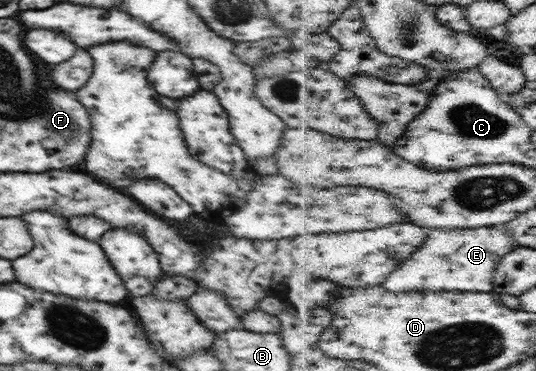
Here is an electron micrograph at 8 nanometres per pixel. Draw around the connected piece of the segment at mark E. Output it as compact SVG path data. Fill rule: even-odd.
M502 226L475 228L429 228L430 238L403 266L386 280L391 292L415 292L427 290L465 290L491 292L499 265L507 254L517 247L508 229Z

